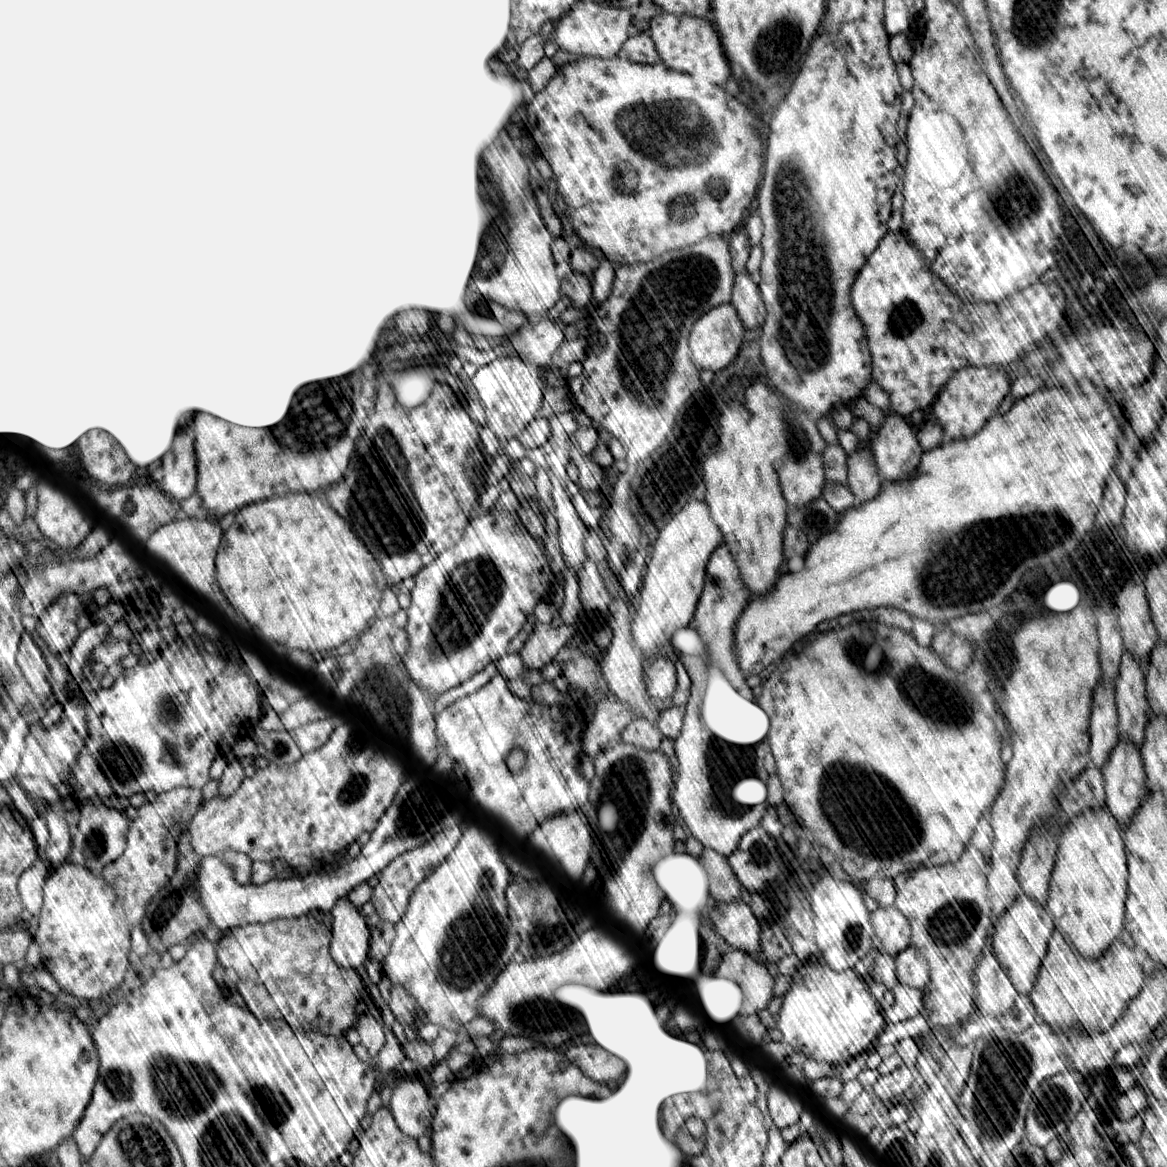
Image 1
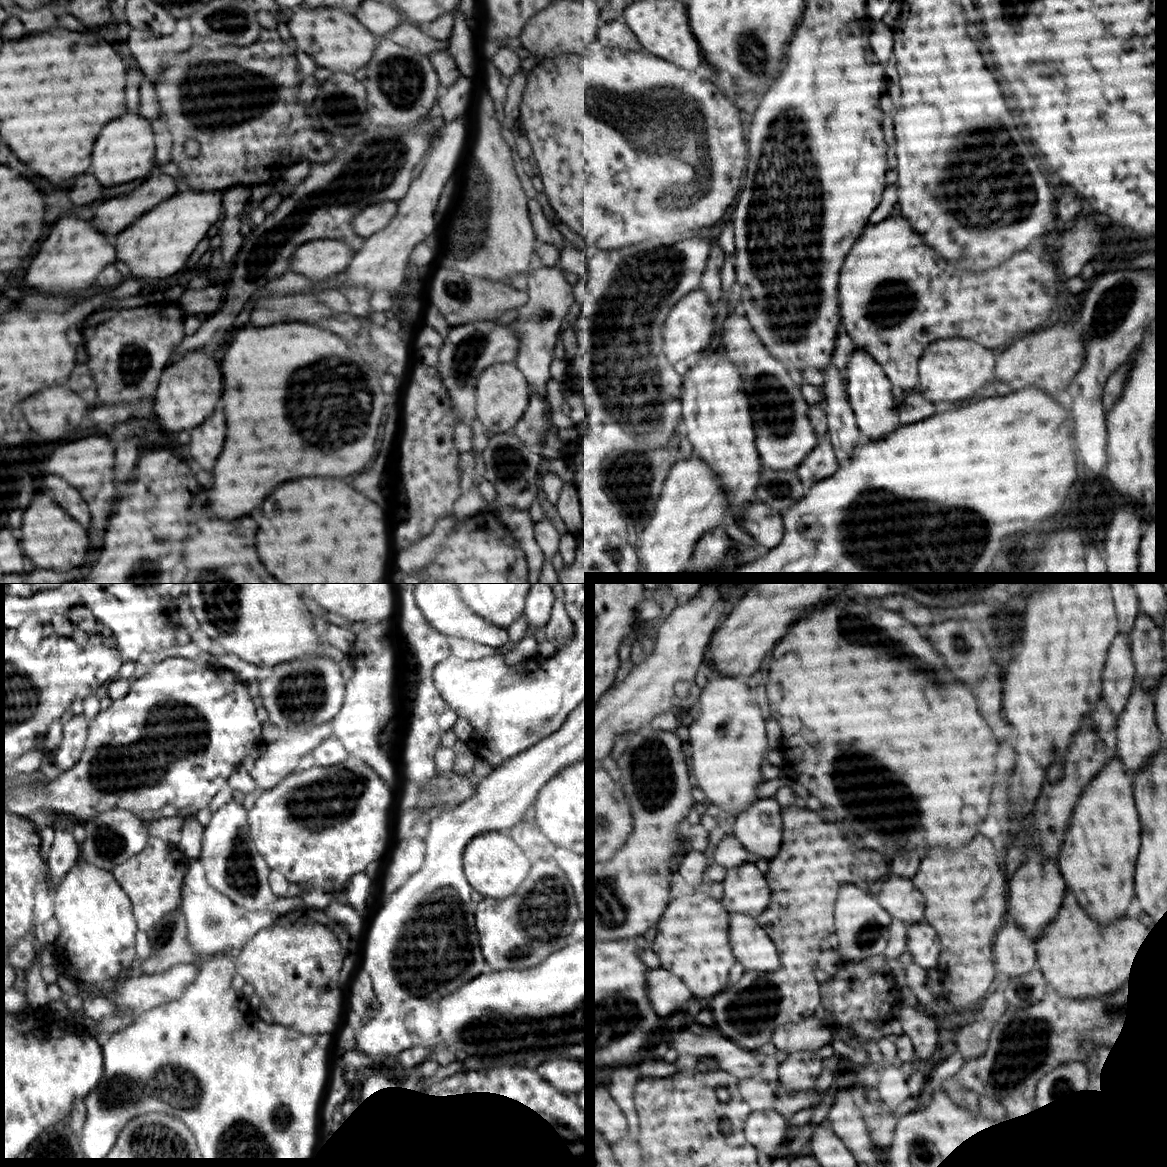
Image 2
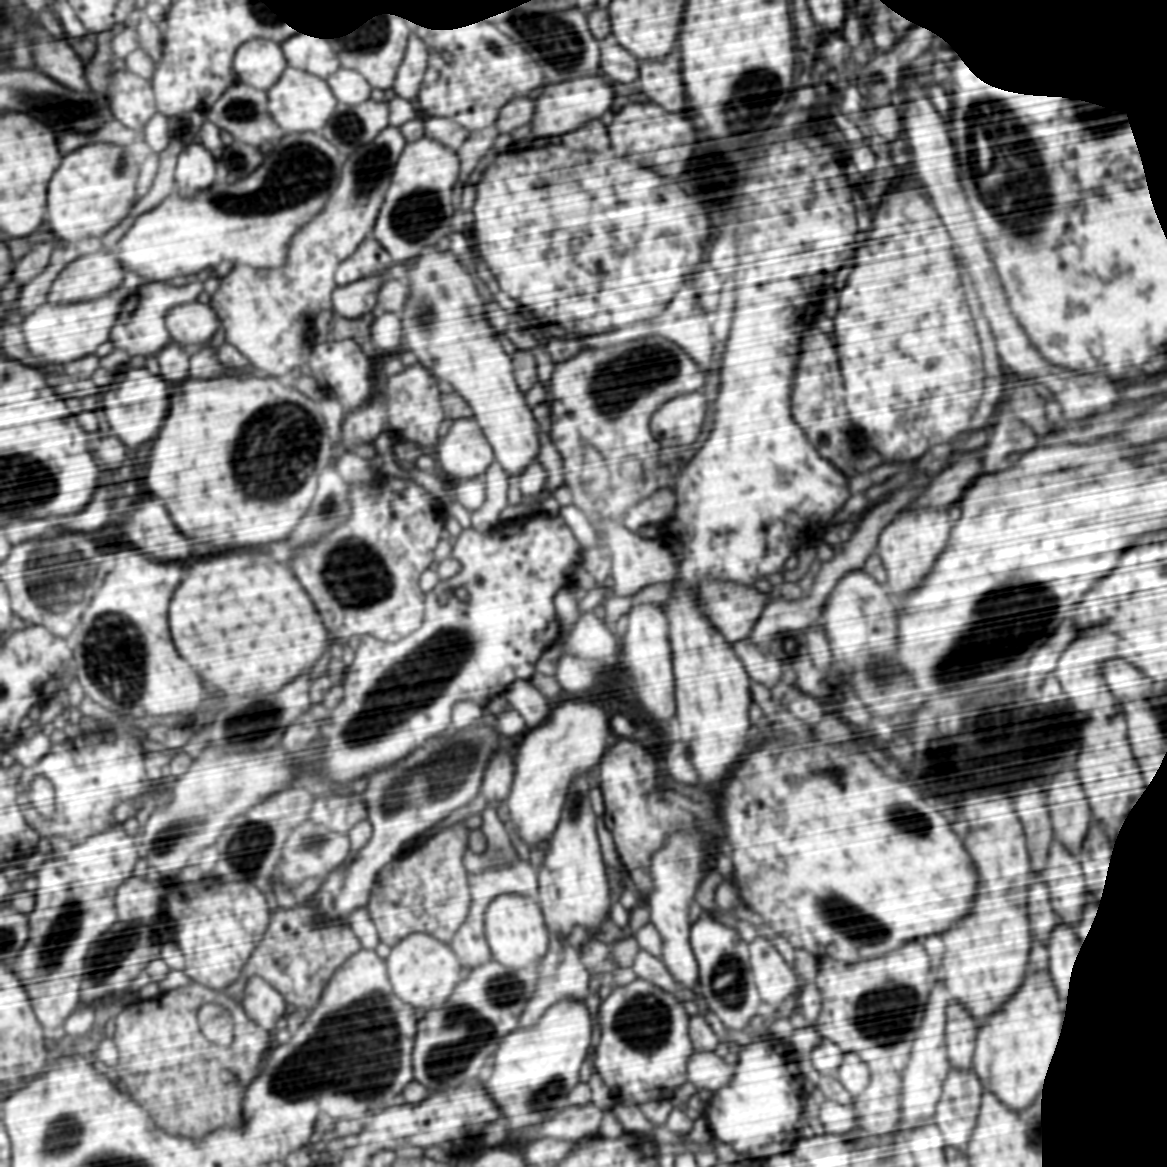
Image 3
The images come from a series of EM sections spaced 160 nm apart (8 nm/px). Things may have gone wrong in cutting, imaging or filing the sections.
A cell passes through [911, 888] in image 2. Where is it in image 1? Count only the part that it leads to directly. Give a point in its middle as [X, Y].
[892, 928]

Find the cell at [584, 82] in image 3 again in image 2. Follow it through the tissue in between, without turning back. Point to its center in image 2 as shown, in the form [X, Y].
[565, 27]

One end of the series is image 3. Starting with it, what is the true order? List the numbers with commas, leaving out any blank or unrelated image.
3, 1, 2

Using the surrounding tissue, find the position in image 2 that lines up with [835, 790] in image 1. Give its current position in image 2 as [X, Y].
[849, 777]

